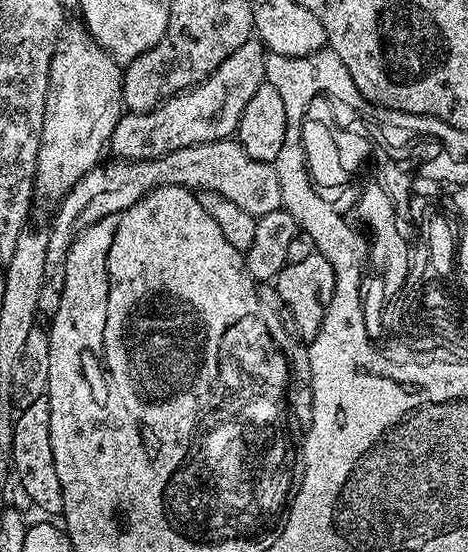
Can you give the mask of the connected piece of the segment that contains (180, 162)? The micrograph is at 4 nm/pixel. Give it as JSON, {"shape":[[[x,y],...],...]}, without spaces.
{"shape":[[[223,138],[221,142],[206,142],[198,146],[183,146],[174,152],[154,156],[146,160],[111,160],[98,164],[86,174],[60,200],[51,224],[48,224],[45,275],[43,284],[45,293],[55,293],[65,282],[66,258],[69,256],[73,242],[82,231],[92,227],[106,216],[114,216],[142,200],[158,188],[185,186],[193,192],[208,191],[220,194],[230,204],[242,208],[242,212],[258,219],[266,212],[274,212],[284,205],[280,173],[271,162],[254,160],[246,156],[239,140]]]}

